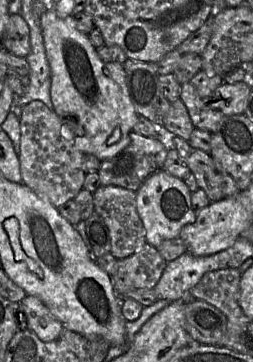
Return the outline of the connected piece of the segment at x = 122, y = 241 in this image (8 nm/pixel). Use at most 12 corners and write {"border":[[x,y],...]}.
{"border":[[101,185],[94,212],[110,219],[117,259],[139,252],[146,232],[136,192]]}

